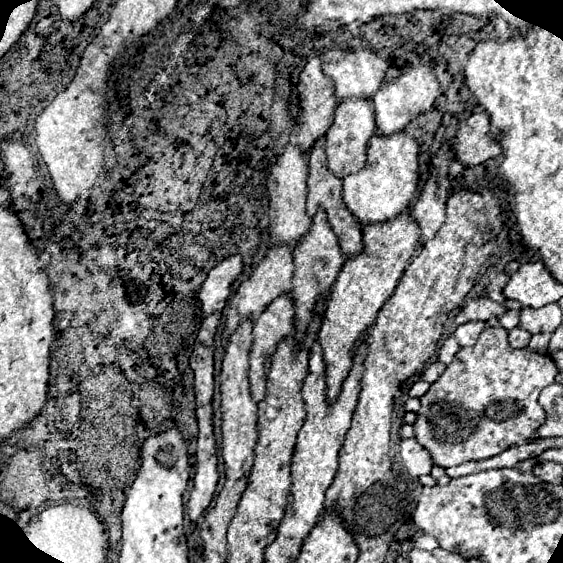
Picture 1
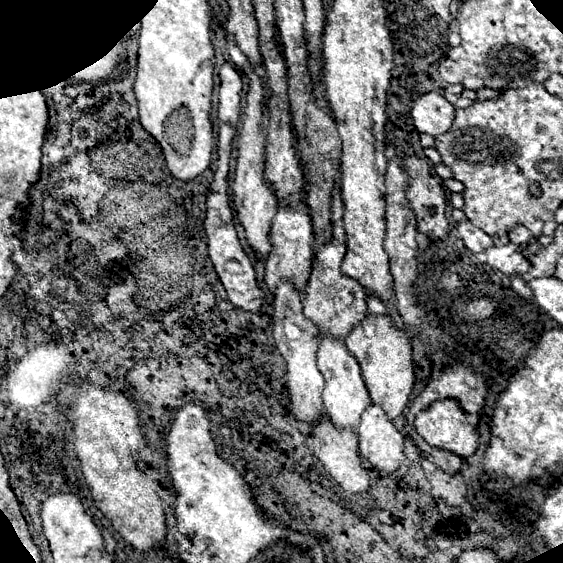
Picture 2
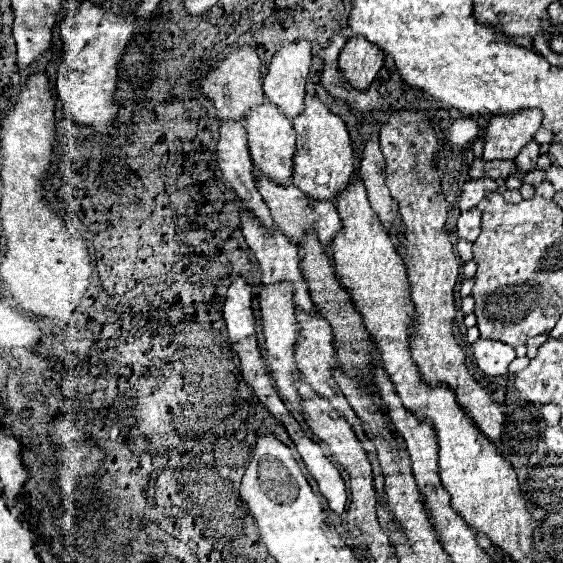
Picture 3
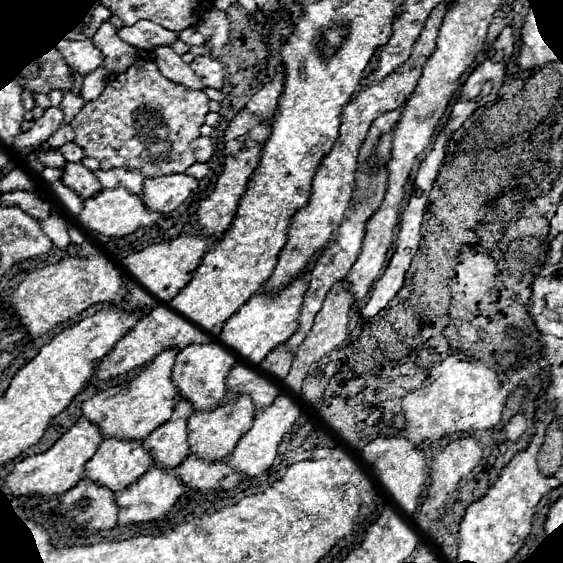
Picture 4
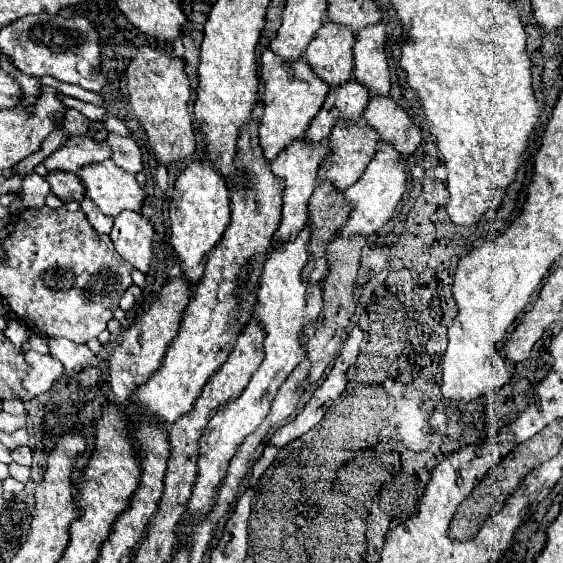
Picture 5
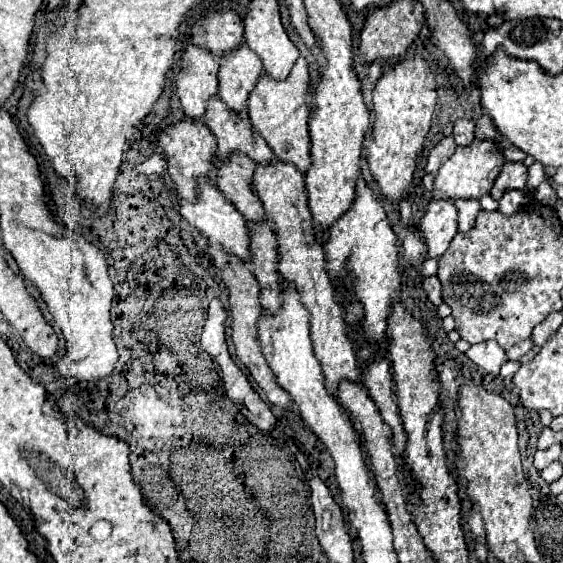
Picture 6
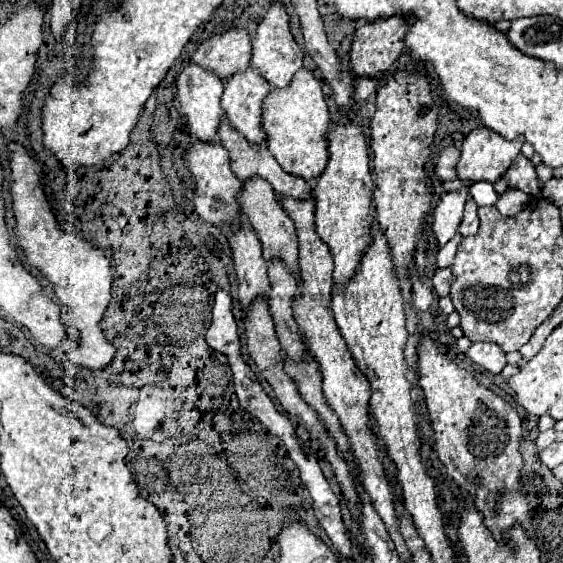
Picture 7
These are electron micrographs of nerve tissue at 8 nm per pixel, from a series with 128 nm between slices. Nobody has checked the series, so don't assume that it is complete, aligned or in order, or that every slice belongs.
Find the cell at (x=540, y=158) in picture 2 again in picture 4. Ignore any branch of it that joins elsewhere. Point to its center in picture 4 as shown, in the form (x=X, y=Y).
(x=143, y=120)

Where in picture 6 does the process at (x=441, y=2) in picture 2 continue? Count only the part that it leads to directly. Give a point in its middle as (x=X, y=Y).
(x=549, y=438)

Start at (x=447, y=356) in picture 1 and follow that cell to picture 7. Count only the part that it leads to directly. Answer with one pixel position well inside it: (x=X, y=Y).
(x=447, y=255)

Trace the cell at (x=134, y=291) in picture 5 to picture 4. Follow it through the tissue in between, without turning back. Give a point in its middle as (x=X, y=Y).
(x=203, y=146)

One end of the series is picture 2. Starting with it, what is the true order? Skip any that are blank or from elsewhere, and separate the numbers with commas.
2, 3, 1, 7, 6, 5, 4

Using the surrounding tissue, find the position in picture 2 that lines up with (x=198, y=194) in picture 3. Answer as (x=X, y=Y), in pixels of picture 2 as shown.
(x=252, y=399)

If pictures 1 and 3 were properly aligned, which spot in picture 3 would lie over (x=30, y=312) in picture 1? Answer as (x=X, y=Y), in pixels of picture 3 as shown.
(x=87, y=444)

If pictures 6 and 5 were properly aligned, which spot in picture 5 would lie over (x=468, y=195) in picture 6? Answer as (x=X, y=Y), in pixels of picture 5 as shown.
(x=94, y=195)

